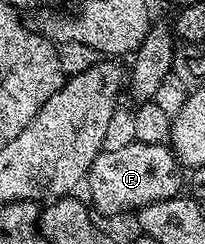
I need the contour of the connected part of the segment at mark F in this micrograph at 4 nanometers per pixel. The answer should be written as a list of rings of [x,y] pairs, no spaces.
[[[136,139],[130,144],[120,144],[117,148],[105,147],[98,158],[94,158],[86,177],[87,199],[91,207],[104,216],[120,216],[123,212],[132,211],[135,213],[147,204],[171,200],[179,195],[185,184],[182,165],[167,143],[147,144]]]

